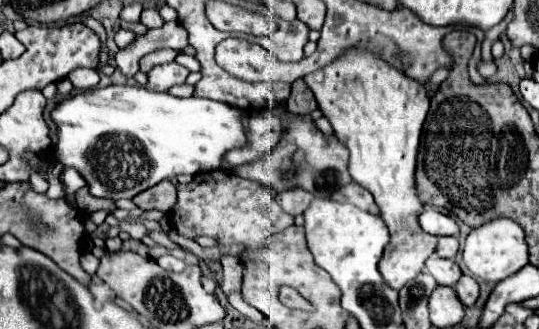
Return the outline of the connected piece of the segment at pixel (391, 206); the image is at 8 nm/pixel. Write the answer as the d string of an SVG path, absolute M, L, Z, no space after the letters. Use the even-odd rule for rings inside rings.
M351 48L345 50L337 60L323 66L321 70L309 74L303 78L305 84L313 90L321 112L331 122L335 136L347 146L349 150L349 172L351 178L369 188L375 196L377 206L381 208L381 218L387 224L391 232L391 242L387 244L383 258L379 262L379 272L385 278L389 286L395 290L401 290L407 282L411 282L421 270L425 260L433 254L437 248L437 236L431 236L421 230L419 226L419 214L423 212L423 204L419 202L415 194L415 162L417 162L417 146L421 138L421 128L425 122L425 116L429 112L429 96L425 90L425 84L419 80L409 78L401 70L393 68L389 62L379 58L379 54L365 52L363 48Z

